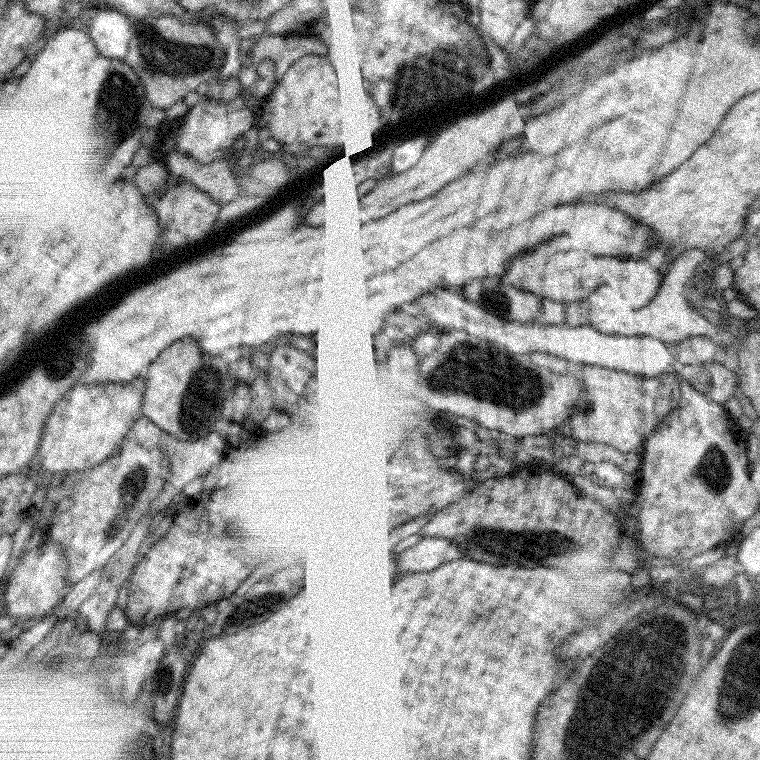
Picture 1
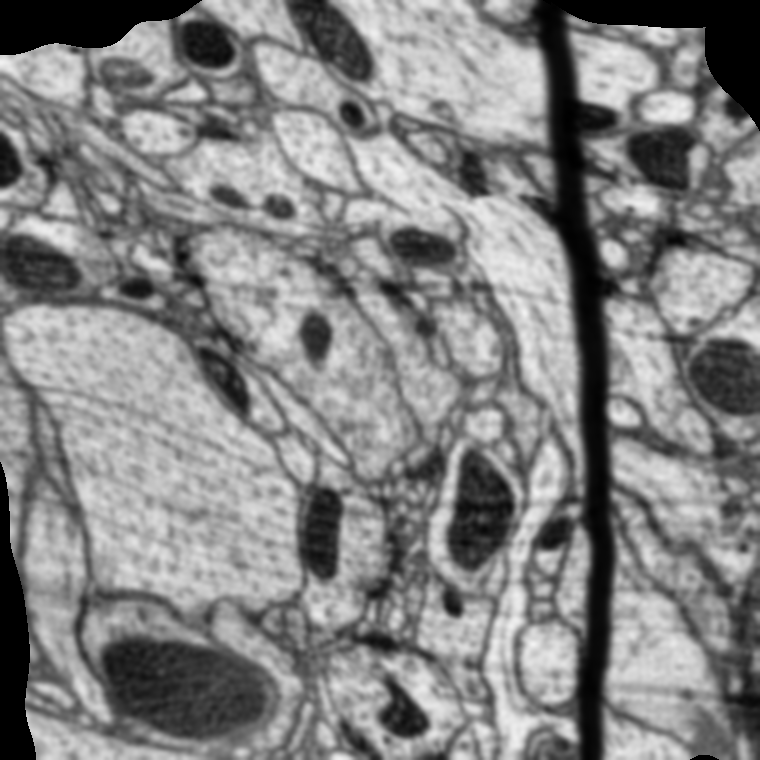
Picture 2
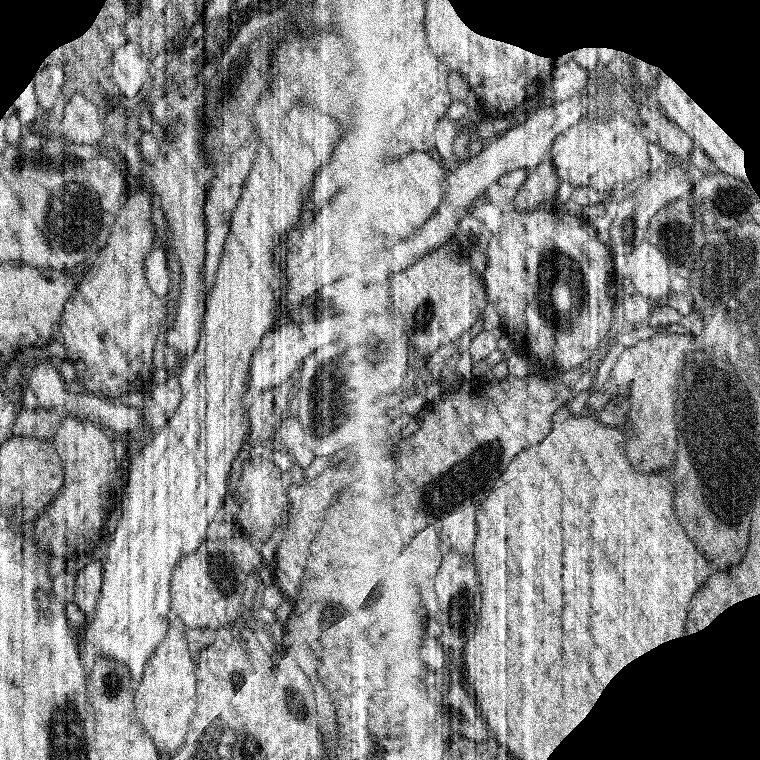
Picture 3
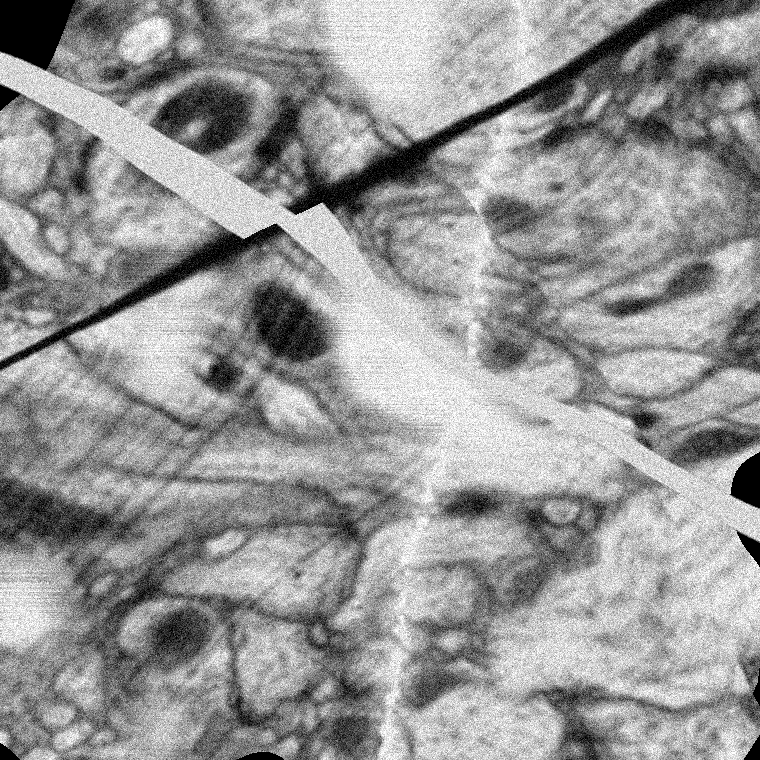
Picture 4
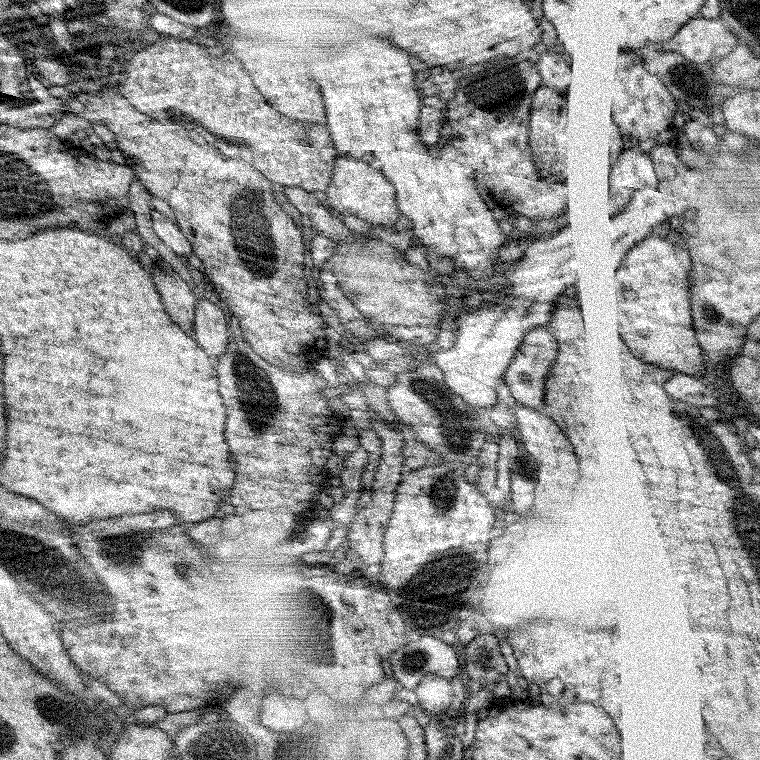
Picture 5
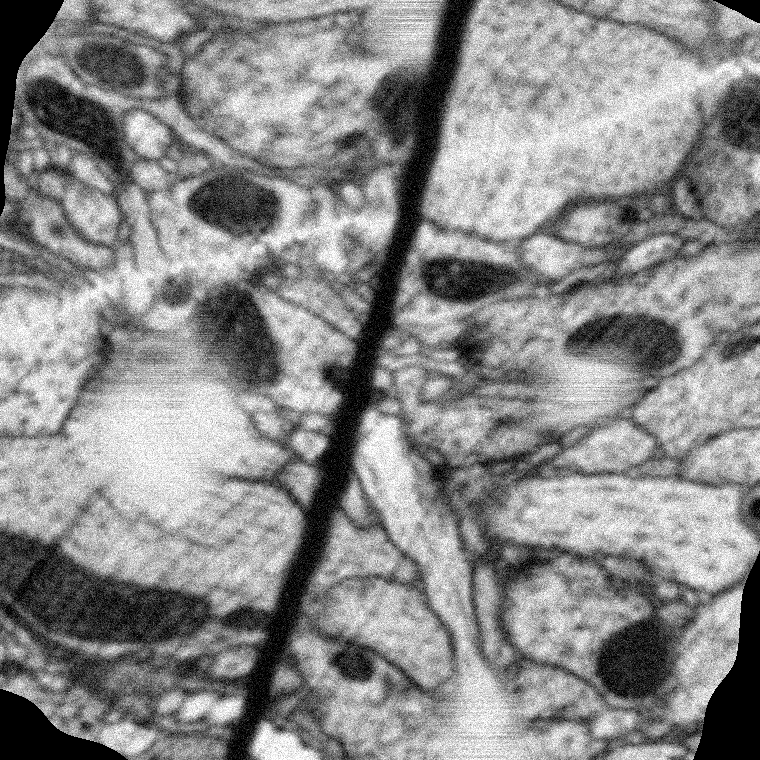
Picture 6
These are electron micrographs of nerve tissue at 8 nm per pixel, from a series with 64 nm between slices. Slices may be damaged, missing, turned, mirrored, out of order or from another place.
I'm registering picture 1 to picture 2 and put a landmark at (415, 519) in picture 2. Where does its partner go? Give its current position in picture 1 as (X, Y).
(495, 446)

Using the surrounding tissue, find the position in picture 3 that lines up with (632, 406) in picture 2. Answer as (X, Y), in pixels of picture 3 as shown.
(151, 272)

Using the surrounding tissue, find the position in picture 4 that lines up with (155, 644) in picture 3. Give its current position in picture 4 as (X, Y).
(606, 411)

